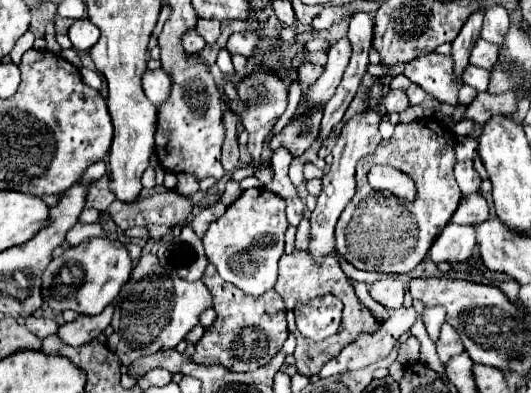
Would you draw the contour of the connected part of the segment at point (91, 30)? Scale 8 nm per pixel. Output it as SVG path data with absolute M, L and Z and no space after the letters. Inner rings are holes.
M80 18L74 20L74 24L68 28L68 38L74 44L74 50L86 52L100 38L100 30L88 18Z

